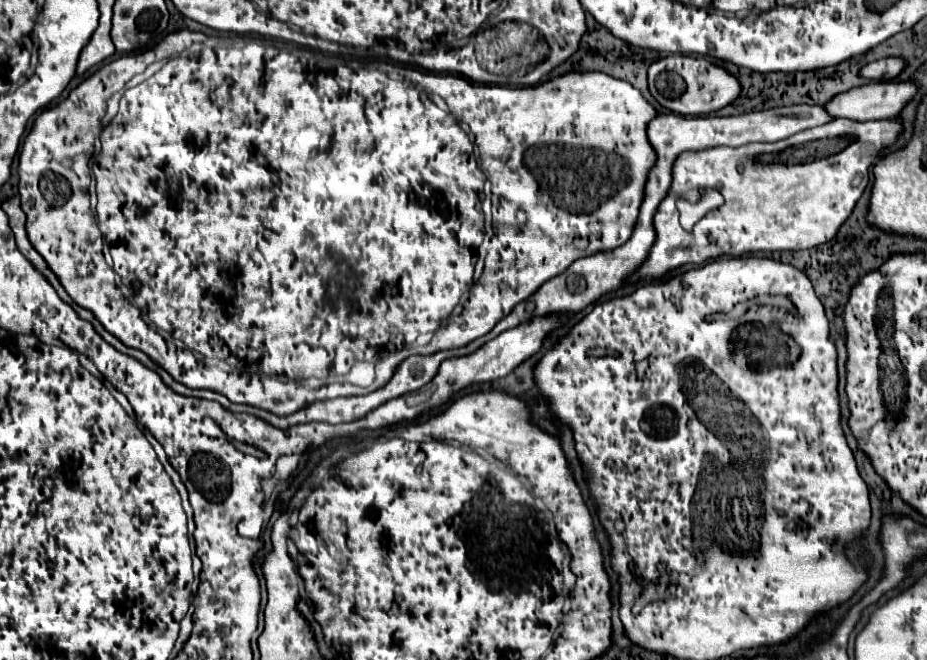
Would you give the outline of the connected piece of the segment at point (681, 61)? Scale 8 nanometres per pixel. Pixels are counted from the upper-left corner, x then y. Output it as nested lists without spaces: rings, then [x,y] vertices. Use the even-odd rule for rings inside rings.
[[[671,55],[665,57],[661,61],[657,61],[655,65],[651,65],[649,69],[651,79],[649,79],[649,87],[653,97],[667,109],[681,113],[681,115],[707,115],[713,111],[719,111],[727,105],[731,105],[735,99],[739,99],[741,95],[741,87],[739,87],[739,79],[735,79],[735,75],[731,75],[727,69],[703,59],[703,57],[689,57],[689,55]],[[663,71],[673,71],[677,75],[683,77],[685,81],[685,91],[679,97],[665,97],[661,95],[661,91],[655,85],[655,79],[663,73]]]

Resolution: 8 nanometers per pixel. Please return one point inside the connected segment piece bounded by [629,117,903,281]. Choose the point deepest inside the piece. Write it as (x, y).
(794, 194)

